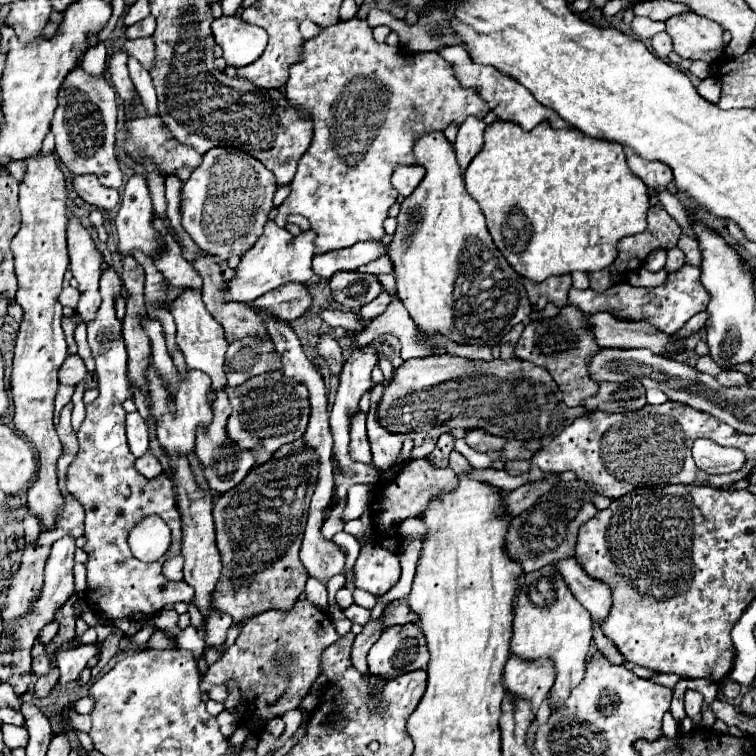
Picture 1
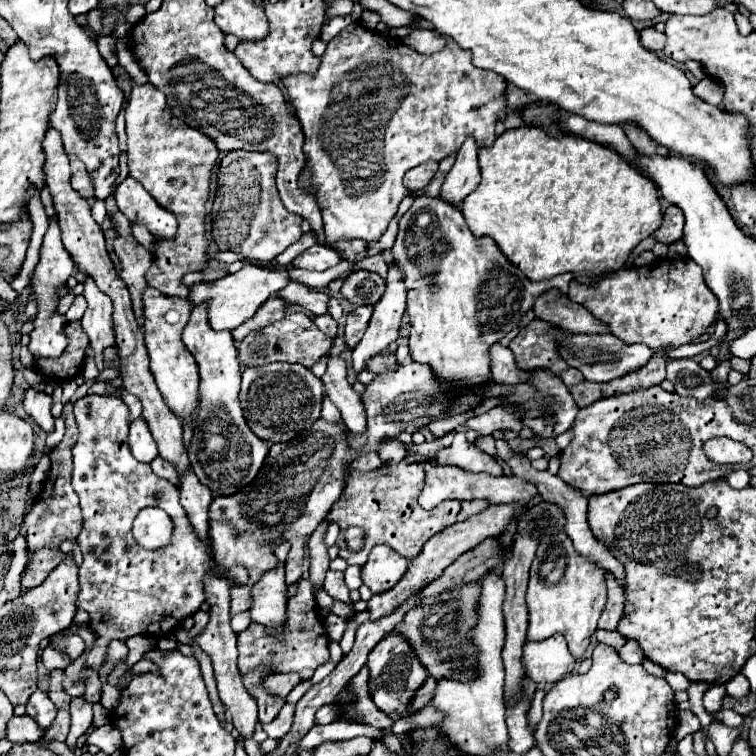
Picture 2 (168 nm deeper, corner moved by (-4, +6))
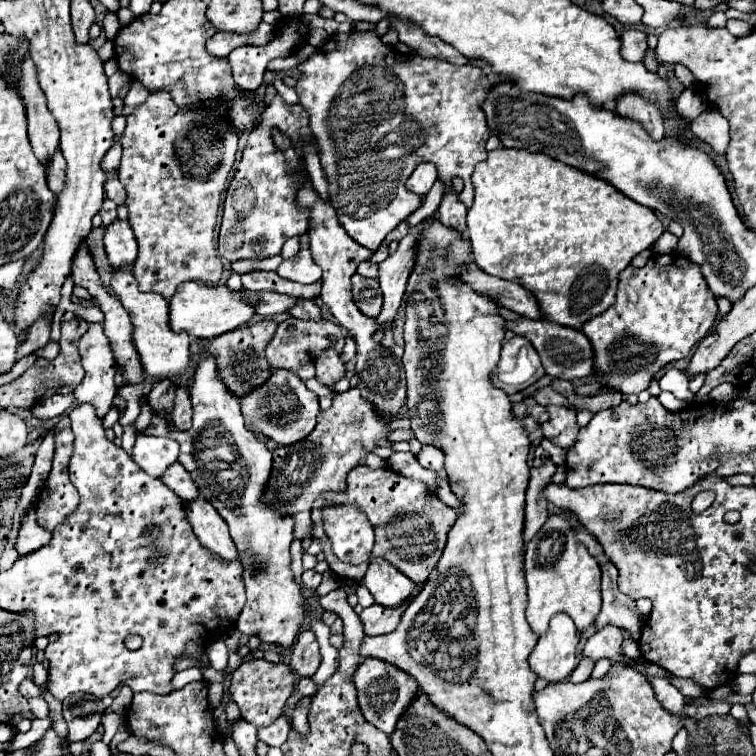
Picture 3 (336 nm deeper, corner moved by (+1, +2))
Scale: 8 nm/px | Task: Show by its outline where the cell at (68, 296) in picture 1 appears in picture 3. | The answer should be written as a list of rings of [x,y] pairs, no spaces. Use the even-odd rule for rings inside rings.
[[[39,318],[27,332],[27,338],[23,342],[23,346],[19,346],[17,350],[17,360],[37,354],[37,350],[41,350],[47,342],[49,342],[49,334],[51,334],[51,322],[45,318]]]

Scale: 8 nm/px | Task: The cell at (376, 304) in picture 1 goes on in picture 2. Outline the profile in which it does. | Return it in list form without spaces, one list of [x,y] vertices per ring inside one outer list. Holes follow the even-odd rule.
[[[360,306],[356,310],[352,310],[346,318],[346,330],[344,330],[344,342],[354,348],[360,338],[364,336],[364,330],[368,326],[368,318],[372,316],[374,306]]]

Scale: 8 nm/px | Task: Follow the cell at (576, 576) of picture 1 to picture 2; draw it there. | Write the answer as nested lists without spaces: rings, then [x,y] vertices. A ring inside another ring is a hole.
[[[606,572],[606,590],[608,590],[608,598],[606,598],[606,606],[600,614],[598,620],[598,628],[604,630],[614,630],[620,616],[622,616],[622,608],[624,608],[624,592],[622,586],[616,582],[616,578],[612,578],[612,574]]]

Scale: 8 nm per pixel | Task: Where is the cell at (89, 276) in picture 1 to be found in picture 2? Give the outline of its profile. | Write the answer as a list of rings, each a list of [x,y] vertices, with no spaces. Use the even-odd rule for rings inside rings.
[[[86,276],[84,280],[84,298],[88,302],[88,308],[82,316],[82,328],[90,338],[90,346],[96,354],[96,364],[100,368],[98,380],[112,380],[118,374],[114,370],[104,368],[102,364],[102,350],[114,342],[114,328],[112,328],[112,300],[98,290],[98,286],[92,282],[92,278]]]

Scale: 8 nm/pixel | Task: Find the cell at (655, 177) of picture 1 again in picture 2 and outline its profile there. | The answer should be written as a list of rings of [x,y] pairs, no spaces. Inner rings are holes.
[[[628,124],[628,126],[624,126],[624,132],[626,132],[628,140],[634,144],[636,152],[640,152],[640,154],[654,152],[654,154],[660,154],[660,156],[670,156],[670,152],[668,152],[664,146],[656,144],[654,140],[650,140],[650,138],[648,138],[648,134],[646,134],[646,132],[642,132],[636,124]]]

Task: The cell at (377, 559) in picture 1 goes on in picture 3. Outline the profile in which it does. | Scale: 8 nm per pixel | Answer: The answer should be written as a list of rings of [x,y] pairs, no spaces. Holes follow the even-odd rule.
[[[383,558],[371,560],[363,584],[373,594],[375,602],[387,608],[401,606],[403,602],[407,602],[407,598],[415,594],[415,584],[409,582],[407,576],[403,576],[399,570],[395,570],[395,566],[391,566]]]

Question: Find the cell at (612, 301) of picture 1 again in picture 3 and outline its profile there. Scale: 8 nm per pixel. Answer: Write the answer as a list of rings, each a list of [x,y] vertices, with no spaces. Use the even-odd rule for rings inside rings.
[[[653,254],[643,268],[627,266],[621,272],[621,282],[617,290],[617,302],[599,318],[593,318],[583,326],[583,334],[589,338],[591,348],[595,348],[595,370],[593,374],[603,374],[595,382],[573,380],[575,394],[595,396],[601,388],[611,388],[621,394],[639,394],[649,388],[651,380],[665,368],[669,362],[685,358],[695,344],[699,344],[711,330],[717,318],[717,300],[707,290],[707,282],[703,282],[703,274],[699,274],[699,266],[695,262],[687,262],[683,254]]]

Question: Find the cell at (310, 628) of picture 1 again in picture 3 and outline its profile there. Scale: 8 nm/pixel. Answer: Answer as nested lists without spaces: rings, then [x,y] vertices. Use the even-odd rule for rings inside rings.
[[[305,630],[297,636],[297,642],[291,650],[291,668],[299,676],[313,676],[315,670],[321,664],[319,644],[315,640],[315,634],[311,630]]]

